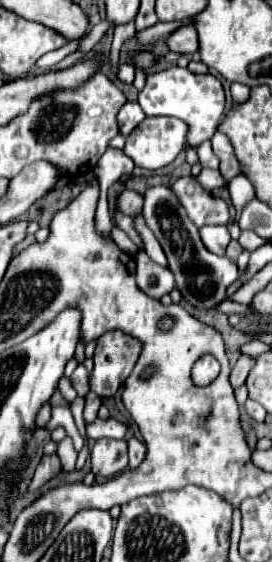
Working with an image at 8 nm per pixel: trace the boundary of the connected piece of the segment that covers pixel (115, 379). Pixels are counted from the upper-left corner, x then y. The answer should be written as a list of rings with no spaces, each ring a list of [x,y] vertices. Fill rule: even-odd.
[[[114,329],[104,333],[94,351],[94,371],[90,375],[90,391],[98,397],[112,397],[130,375],[142,343],[132,335]]]

